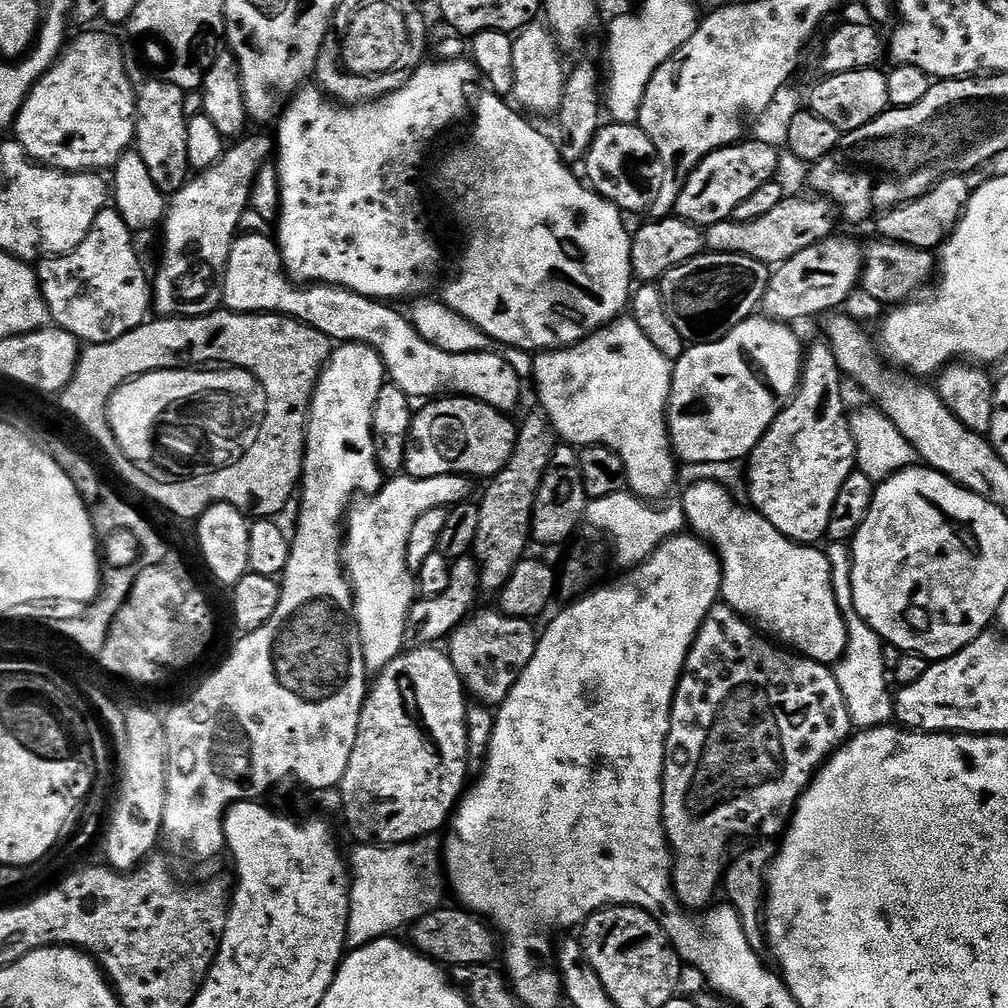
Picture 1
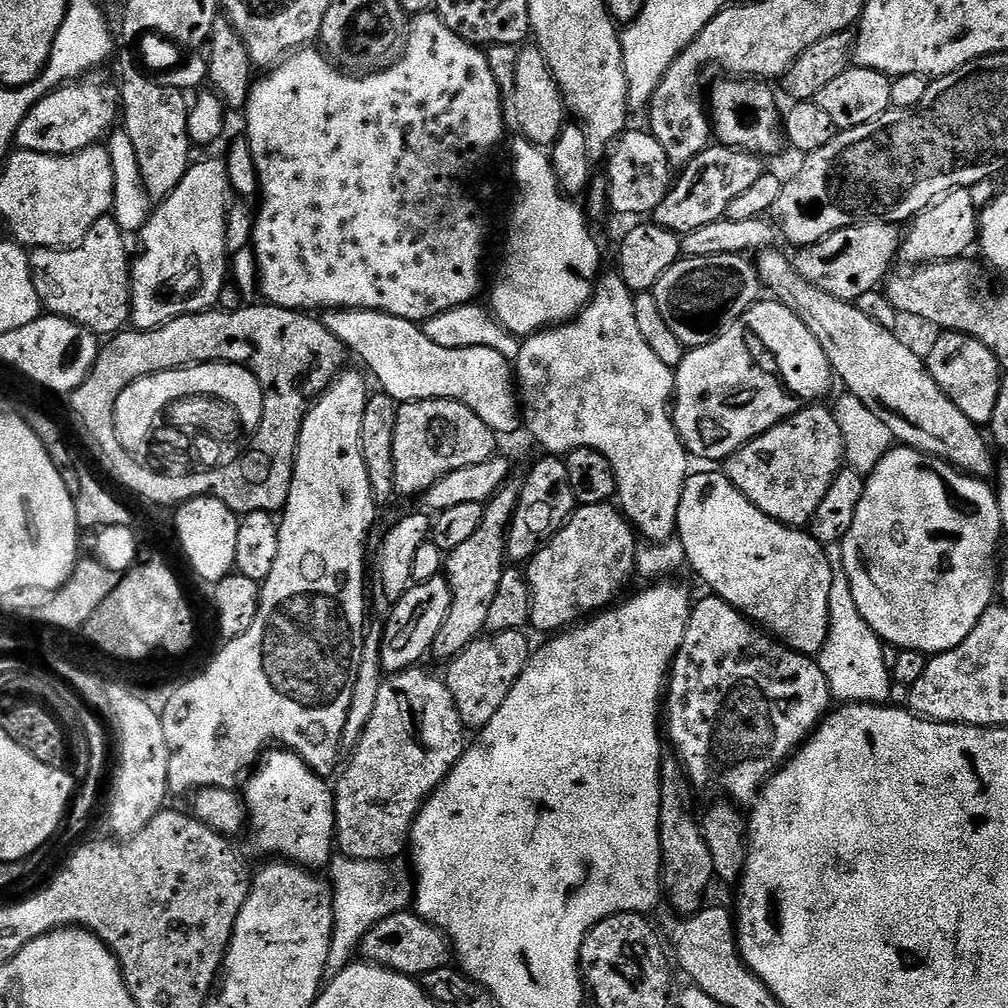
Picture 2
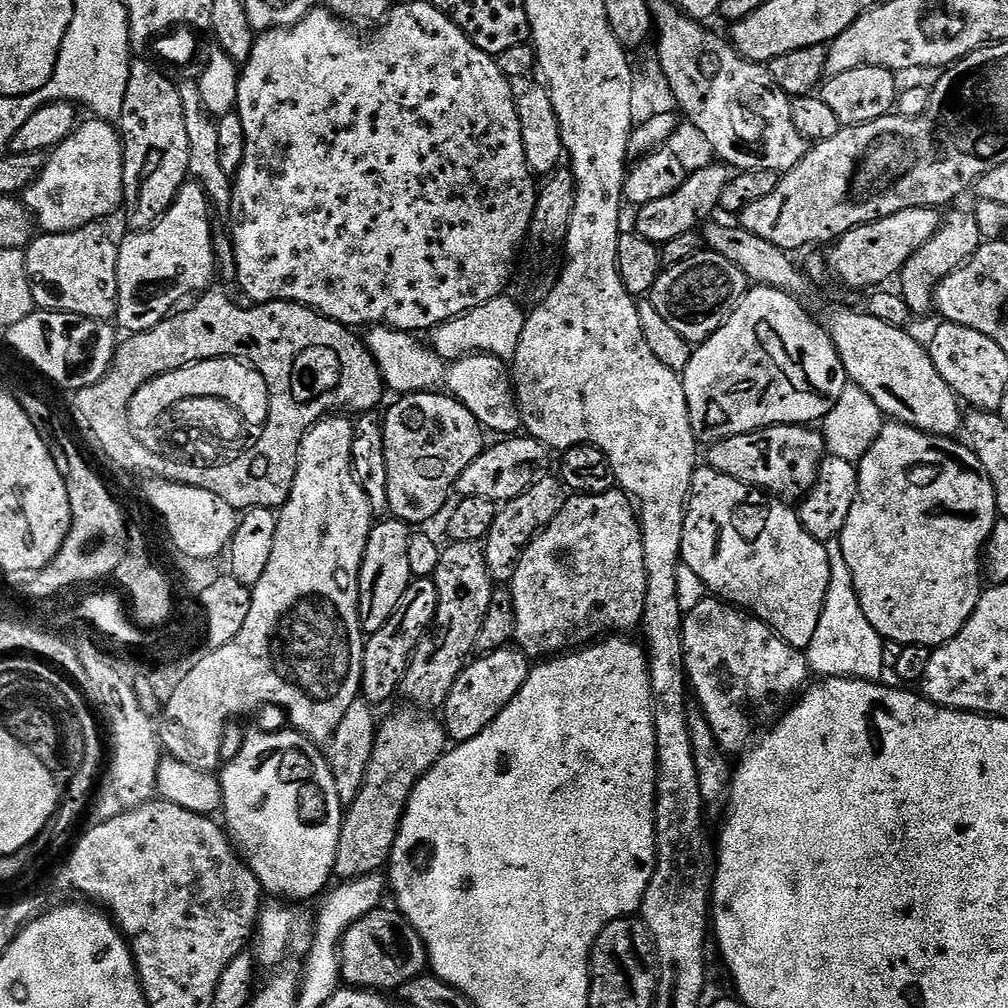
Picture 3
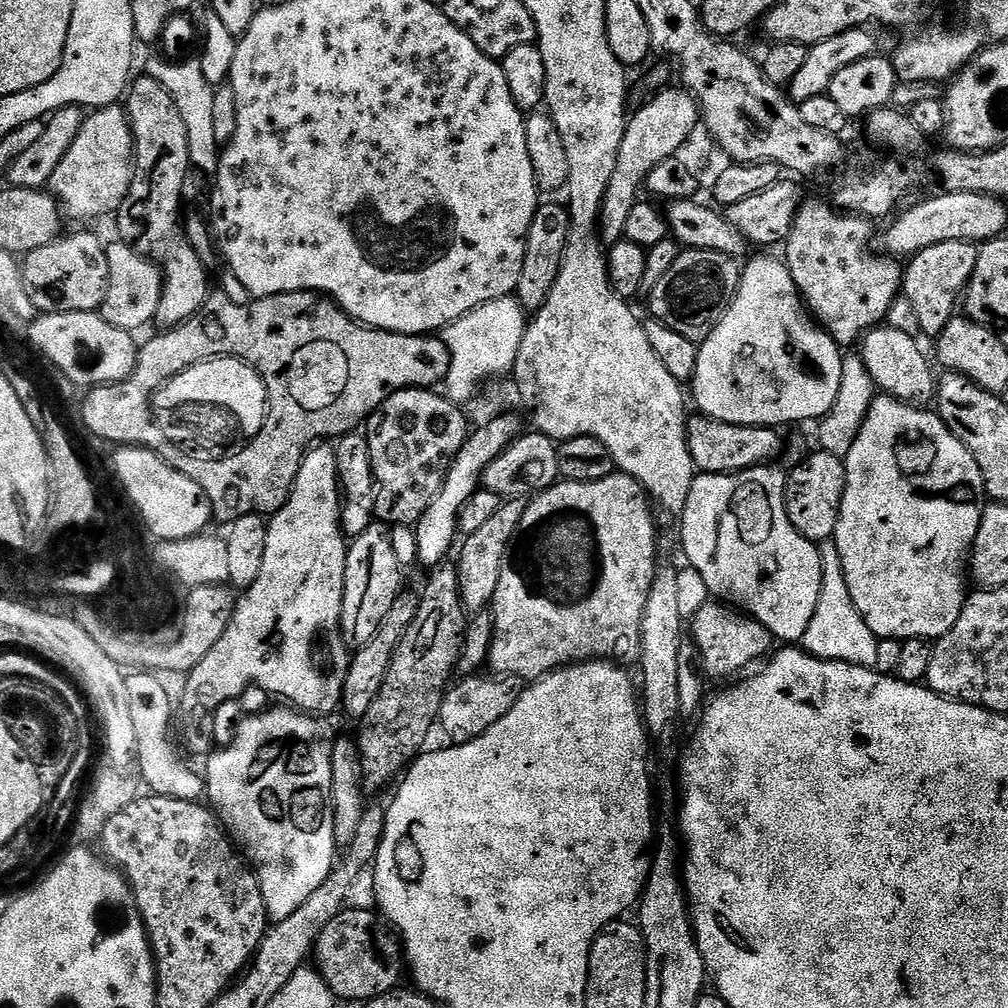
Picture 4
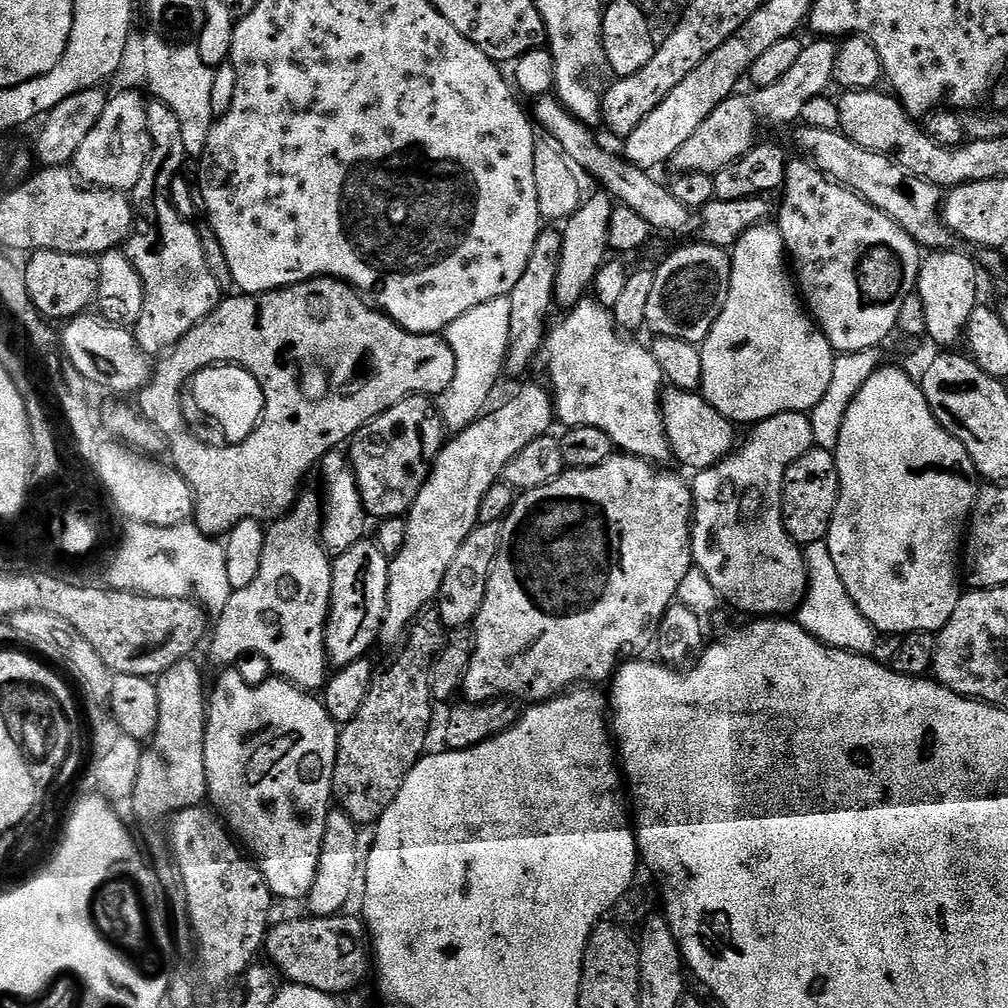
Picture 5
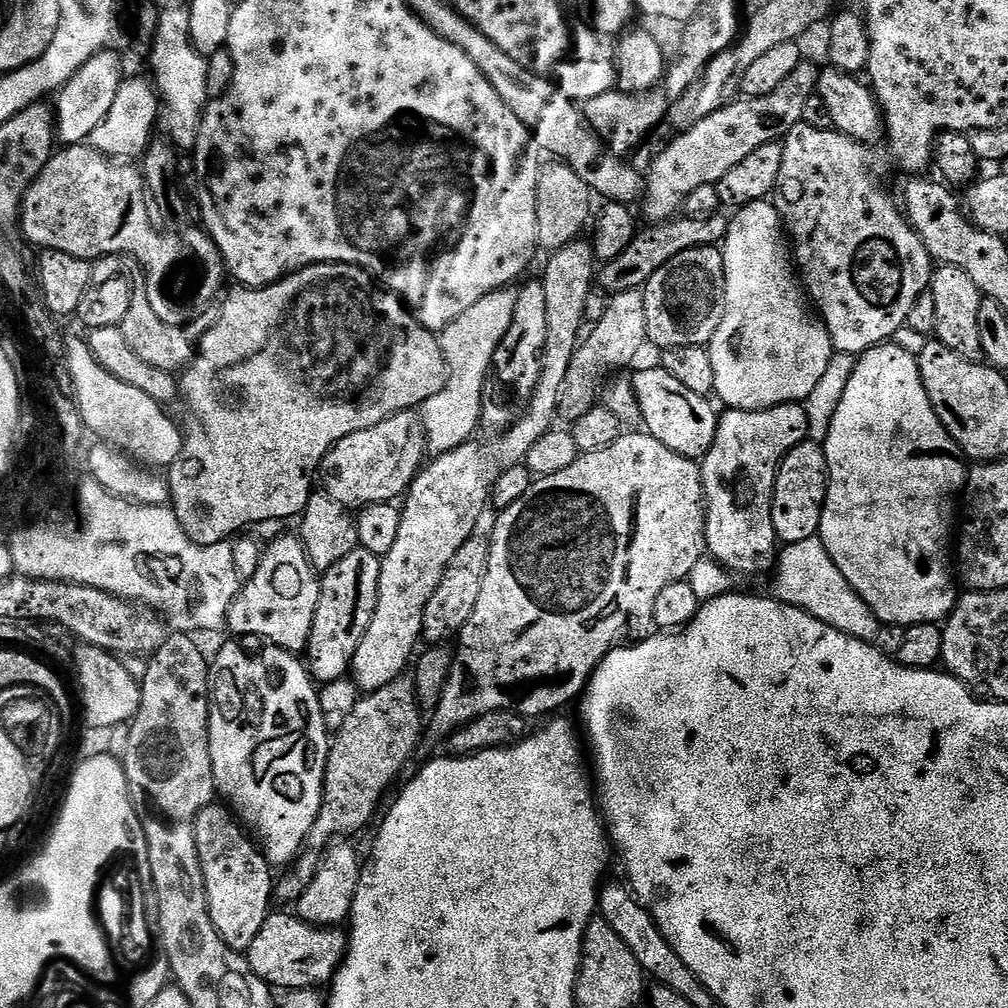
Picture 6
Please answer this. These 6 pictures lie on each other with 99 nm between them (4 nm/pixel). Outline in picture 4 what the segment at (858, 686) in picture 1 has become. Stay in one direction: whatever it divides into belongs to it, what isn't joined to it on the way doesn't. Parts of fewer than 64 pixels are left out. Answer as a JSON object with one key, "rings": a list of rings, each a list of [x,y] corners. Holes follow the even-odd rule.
{"rings":[[[835,539],[823,541],[822,555],[824,589],[818,598],[818,610],[814,610],[814,618],[810,618],[810,626],[804,635],[802,647],[811,656],[823,660],[837,660],[871,668],[878,658],[880,640],[870,630],[870,626],[866,626],[862,614],[858,614],[854,606],[854,598],[850,598],[850,586],[846,586],[846,574],[842,570],[842,558],[838,554]]]}

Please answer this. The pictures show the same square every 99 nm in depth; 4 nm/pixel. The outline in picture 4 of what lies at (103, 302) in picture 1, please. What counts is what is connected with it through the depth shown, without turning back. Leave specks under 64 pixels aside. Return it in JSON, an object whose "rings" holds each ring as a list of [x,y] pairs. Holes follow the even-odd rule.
{"rings":[[[76,232],[73,236],[61,235],[46,246],[38,246],[38,250],[27,253],[23,257],[22,282],[30,302],[37,313],[45,312],[94,312],[99,309],[106,298],[108,279],[110,278],[110,262],[105,241],[100,241],[92,232]]]}

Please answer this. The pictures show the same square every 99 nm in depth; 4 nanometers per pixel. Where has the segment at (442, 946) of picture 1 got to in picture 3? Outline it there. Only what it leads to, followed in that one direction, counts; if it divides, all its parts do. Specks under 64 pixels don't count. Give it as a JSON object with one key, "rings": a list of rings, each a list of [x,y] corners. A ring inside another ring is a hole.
{"rings":[[[381,906],[354,921],[340,942],[340,978],[345,985],[365,990],[395,990],[410,978],[425,975],[428,951],[399,910]]]}

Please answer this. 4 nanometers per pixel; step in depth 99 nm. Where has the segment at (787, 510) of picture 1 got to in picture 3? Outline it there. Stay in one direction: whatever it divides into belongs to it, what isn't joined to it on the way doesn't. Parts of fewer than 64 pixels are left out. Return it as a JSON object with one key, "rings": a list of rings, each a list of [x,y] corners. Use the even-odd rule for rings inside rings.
{"rings":[[[775,424],[772,428],[759,428],[757,432],[738,434],[734,438],[719,440],[707,452],[707,467],[719,472],[721,477],[748,484],[751,488],[758,488],[785,502],[796,502],[807,496],[809,490],[816,485],[818,470],[826,455],[823,435],[815,427],[798,424]]]}

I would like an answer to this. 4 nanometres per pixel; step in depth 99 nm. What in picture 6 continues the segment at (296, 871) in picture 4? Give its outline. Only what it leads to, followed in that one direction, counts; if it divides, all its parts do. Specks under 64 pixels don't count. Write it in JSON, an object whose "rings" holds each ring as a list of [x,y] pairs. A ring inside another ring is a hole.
{"rings":[[[224,644],[220,653],[211,657],[208,670],[210,762],[214,766],[217,793],[225,796],[223,799],[250,829],[268,863],[291,865],[305,847],[324,801],[330,733],[322,718],[320,693],[307,667],[301,661],[299,664],[293,653],[271,646],[265,649],[261,656],[247,656],[238,645]]]}

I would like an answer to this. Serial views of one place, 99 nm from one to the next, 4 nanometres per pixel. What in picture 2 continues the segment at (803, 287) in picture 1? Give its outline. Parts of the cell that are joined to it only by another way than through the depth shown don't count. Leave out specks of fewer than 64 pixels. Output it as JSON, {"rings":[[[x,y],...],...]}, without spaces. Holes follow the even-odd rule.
{"rings":[[[855,224],[849,228],[838,230],[826,238],[822,238],[811,248],[802,248],[795,253],[794,265],[802,278],[820,287],[834,298],[860,302],[863,296],[868,296],[876,287],[885,283],[886,277],[893,271],[902,248],[902,232],[895,224]]]}

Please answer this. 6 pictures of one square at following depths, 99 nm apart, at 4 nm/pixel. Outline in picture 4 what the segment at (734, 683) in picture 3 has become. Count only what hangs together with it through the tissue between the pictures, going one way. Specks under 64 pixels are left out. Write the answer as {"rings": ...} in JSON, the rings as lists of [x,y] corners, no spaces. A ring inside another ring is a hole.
{"rings":[[[723,602],[704,604],[702,610],[691,617],[690,636],[696,641],[700,662],[709,681],[720,680],[723,676],[739,677],[739,672],[751,660],[763,661],[774,648],[774,637],[757,620]]]}

